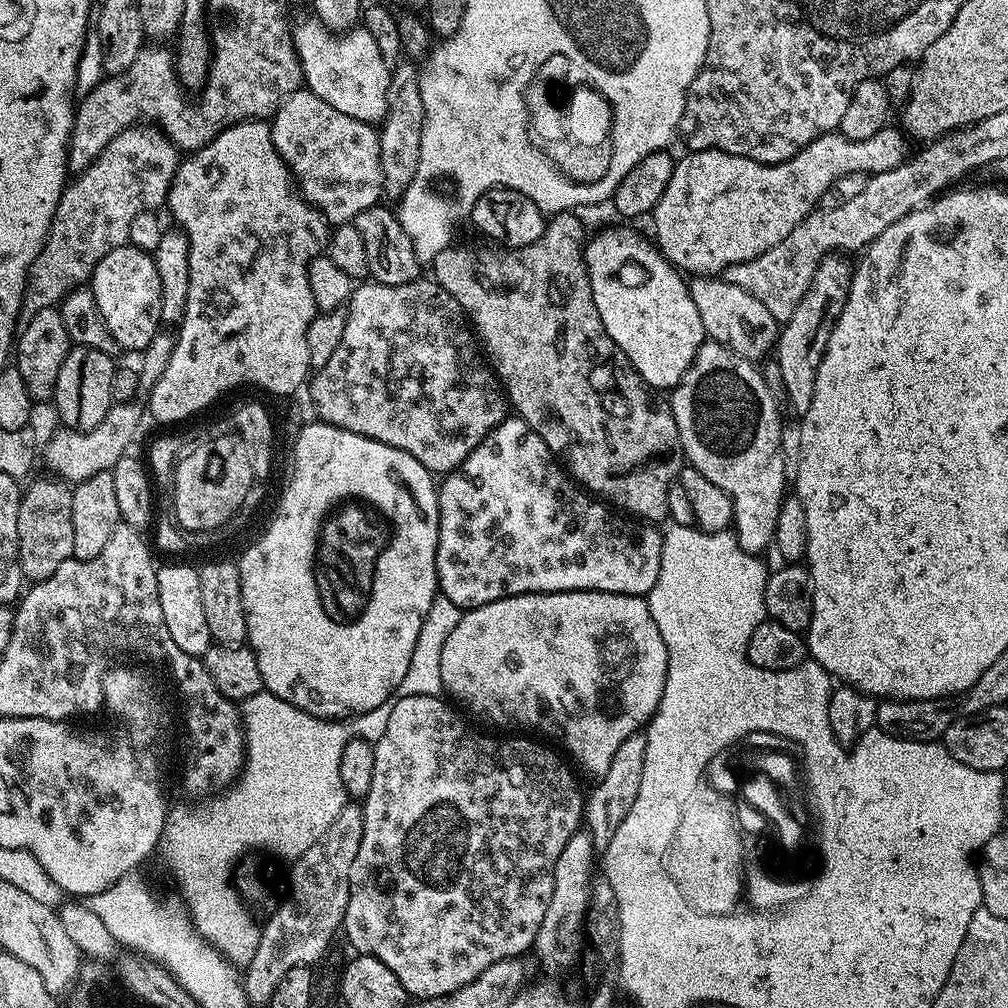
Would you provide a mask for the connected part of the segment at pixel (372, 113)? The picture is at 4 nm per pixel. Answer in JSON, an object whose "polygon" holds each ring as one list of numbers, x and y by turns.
{"polygon":[[315,18,295,21,292,45,300,59,307,91,318,94,322,102,330,102,334,110,350,114,350,118,358,118,373,126,383,121,392,68,386,58,382,58,374,37,363,26,355,26,345,32,334,32]]}

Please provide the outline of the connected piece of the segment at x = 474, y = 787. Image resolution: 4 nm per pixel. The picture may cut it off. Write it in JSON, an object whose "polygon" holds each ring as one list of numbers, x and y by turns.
{"polygon":[[401,696,396,700,394,710,390,710,390,719,386,722,386,734,382,734,382,738,378,738,374,742,373,748,376,749,372,752,372,777,368,780,368,793,365,794,364,800,362,799,364,837,362,838,362,846,358,846,358,858,354,858,354,866,350,866,350,902,346,906,346,914,344,915,343,935,348,935,349,942,356,947,355,951,359,955,373,956,378,958,378,962,386,962,386,966,390,966,390,970,394,970,394,974,398,974,398,982,402,982,402,986,408,991,409,997,418,1000,438,998,438,994,450,994,454,990,458,990,458,986,466,986,470,982,474,982,486,969,494,966,494,962,502,962,511,956,524,956,527,953,527,948,529,951,535,945,538,926,542,926,542,918,546,918,546,906,550,906,550,894,554,894,554,866,558,862,558,854,562,854,566,842,570,842,574,833,581,831,584,819,585,793,583,791,580,793,580,784,576,781,575,774,551,752,553,749,547,743,536,738,525,738,520,734,509,735,512,736,509,740,499,740,496,736,476,737,468,729,467,722,459,714,461,715,447,699,440,696]]}

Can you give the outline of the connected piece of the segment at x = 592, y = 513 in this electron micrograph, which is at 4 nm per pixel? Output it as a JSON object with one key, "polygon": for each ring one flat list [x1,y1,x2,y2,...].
{"polygon":[[515,414,509,415,493,432,486,434,486,438,479,446,460,463,460,467,447,473,439,481,438,510,440,529,436,555,436,583,442,595,450,598,450,602,454,602,461,610,486,606,507,596,531,592,613,592,627,596,647,597,654,582,658,582,658,566,662,566,662,542,664,541,661,529,648,522,636,522,636,525,632,525,633,521,624,514,616,517,617,513,607,503,593,498,583,487,574,483,571,475,554,459,546,442,542,442,539,434]]}

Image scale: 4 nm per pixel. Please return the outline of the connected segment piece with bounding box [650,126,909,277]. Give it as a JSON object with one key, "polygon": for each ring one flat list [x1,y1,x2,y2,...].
{"polygon":[[885,126,878,130,878,134,874,134,874,138,862,140,851,140,840,135,839,131,828,132,825,136,814,138,814,142,801,148,798,154,794,154,794,158,777,164,759,164,750,158,726,154,717,148,689,151,684,154,688,156,676,160,674,174,670,174,670,186,666,186,662,198,658,198,656,207,650,213,650,221,656,227,654,240,660,253,681,273,693,277,715,277,732,264,750,262,750,258,766,254,766,250,778,246,778,242,782,242,782,238,786,238,786,234,790,234,798,222,805,220,814,211,822,194,826,194,826,190,830,190,838,178,855,172,877,176,905,163,909,155,909,141,899,127,892,127]]}

